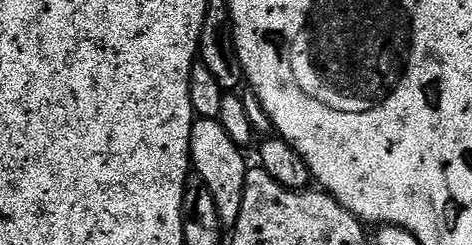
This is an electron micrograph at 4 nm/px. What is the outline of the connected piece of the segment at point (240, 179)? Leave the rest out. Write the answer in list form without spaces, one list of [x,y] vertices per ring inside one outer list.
[[[196,118],[191,125],[191,166],[194,174],[203,180],[211,194],[215,212],[224,228],[234,228],[241,213],[241,197],[249,163],[243,160],[244,152],[225,133],[218,119]]]

